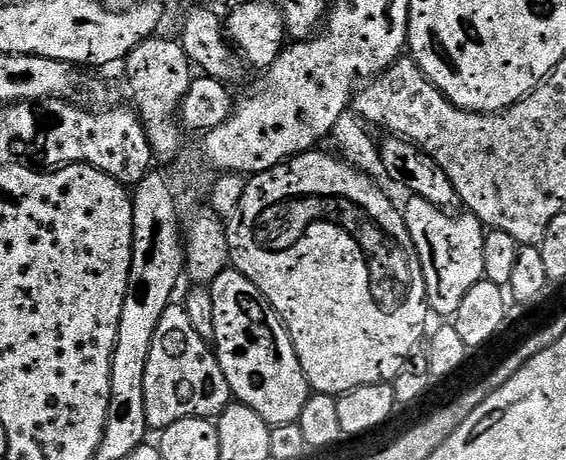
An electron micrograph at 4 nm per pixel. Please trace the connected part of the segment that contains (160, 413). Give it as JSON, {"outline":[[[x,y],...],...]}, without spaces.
{"outline":[[[173,304],[162,312],[154,340],[150,344],[150,356],[146,360],[146,380],[144,381],[144,399],[146,400],[146,420],[153,431],[165,430],[170,424],[187,418],[215,419],[233,401],[232,389],[216,359],[215,349],[190,324],[190,316],[183,305]]]}

